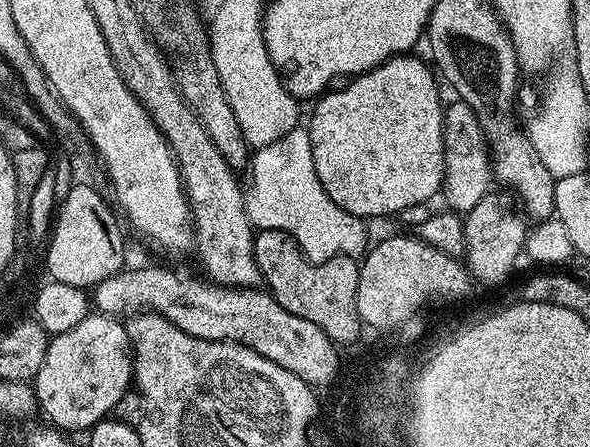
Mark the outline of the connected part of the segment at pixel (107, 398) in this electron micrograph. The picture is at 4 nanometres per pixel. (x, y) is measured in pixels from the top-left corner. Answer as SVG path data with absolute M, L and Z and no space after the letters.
M90 312L71 331L56 334L47 347L43 367L35 378L35 401L62 431L88 431L112 414L115 403L134 384L133 355L124 324L116 317Z

